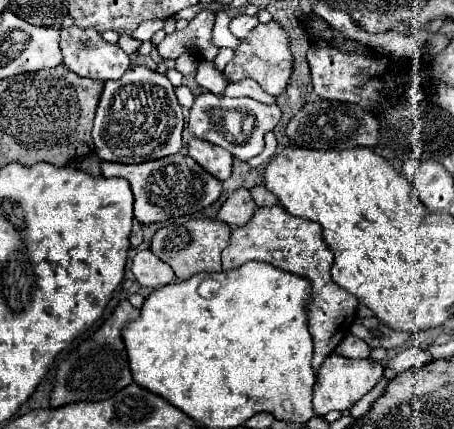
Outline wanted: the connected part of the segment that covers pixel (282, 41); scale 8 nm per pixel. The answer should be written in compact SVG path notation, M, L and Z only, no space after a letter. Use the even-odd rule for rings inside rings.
M271 20L269 24L259 24L253 28L235 48L233 60L225 68L225 76L229 82L239 82L245 78L253 78L259 82L269 94L279 96L287 88L287 80L291 76L293 68L293 56L289 52L289 42L287 42L287 32L281 30L281 26Z

